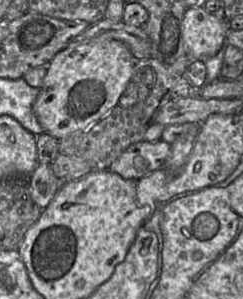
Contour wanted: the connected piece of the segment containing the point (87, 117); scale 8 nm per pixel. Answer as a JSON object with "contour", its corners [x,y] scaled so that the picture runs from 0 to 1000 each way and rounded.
{"contour":[[[407,120],[366,137],[288,137],[193,217],[136,375],[181,431],[235,468],[358,435],[473,355],[564,237],[564,197],[498,137]]]}

